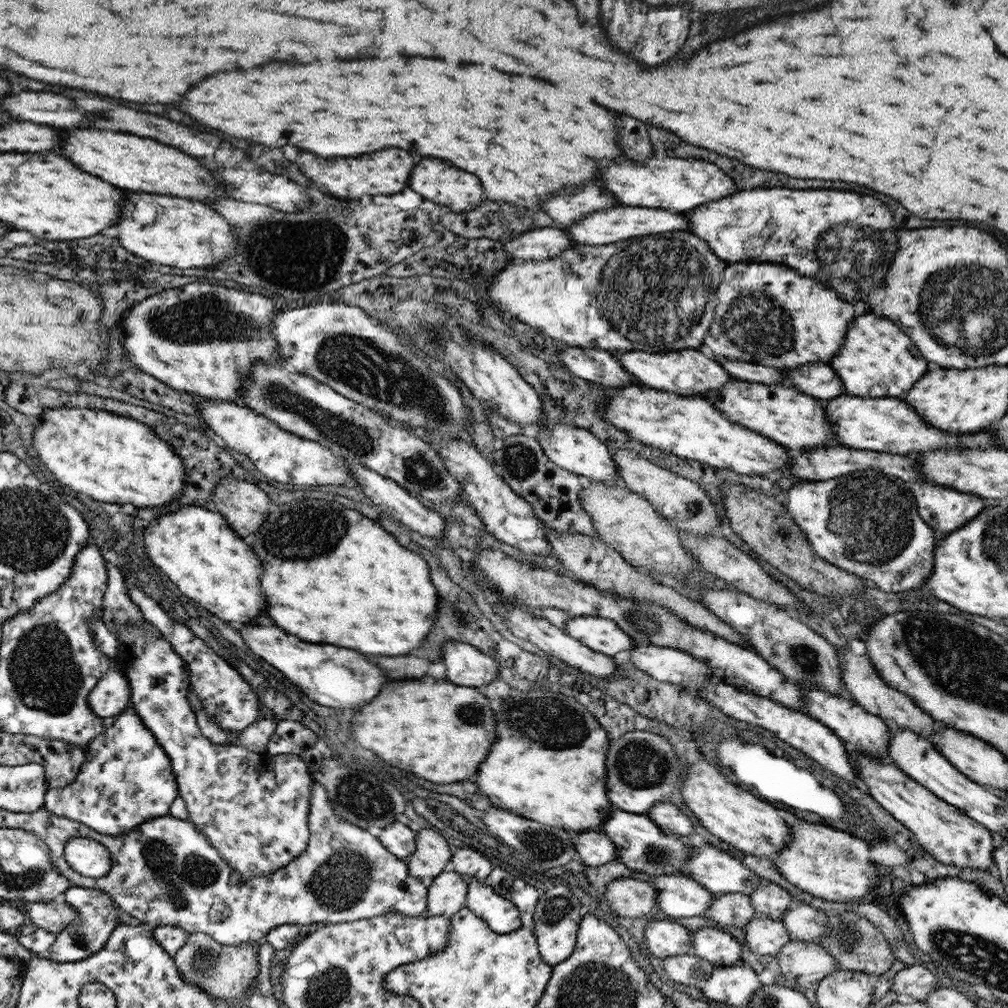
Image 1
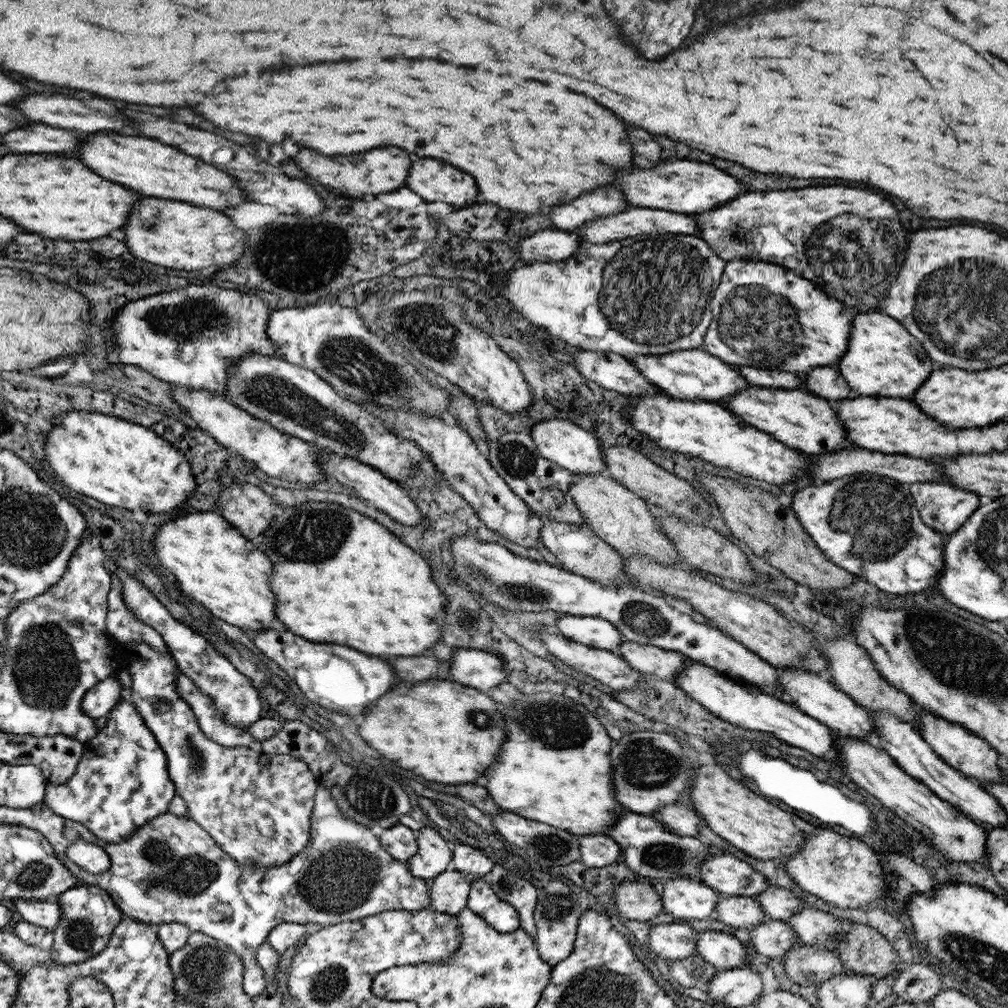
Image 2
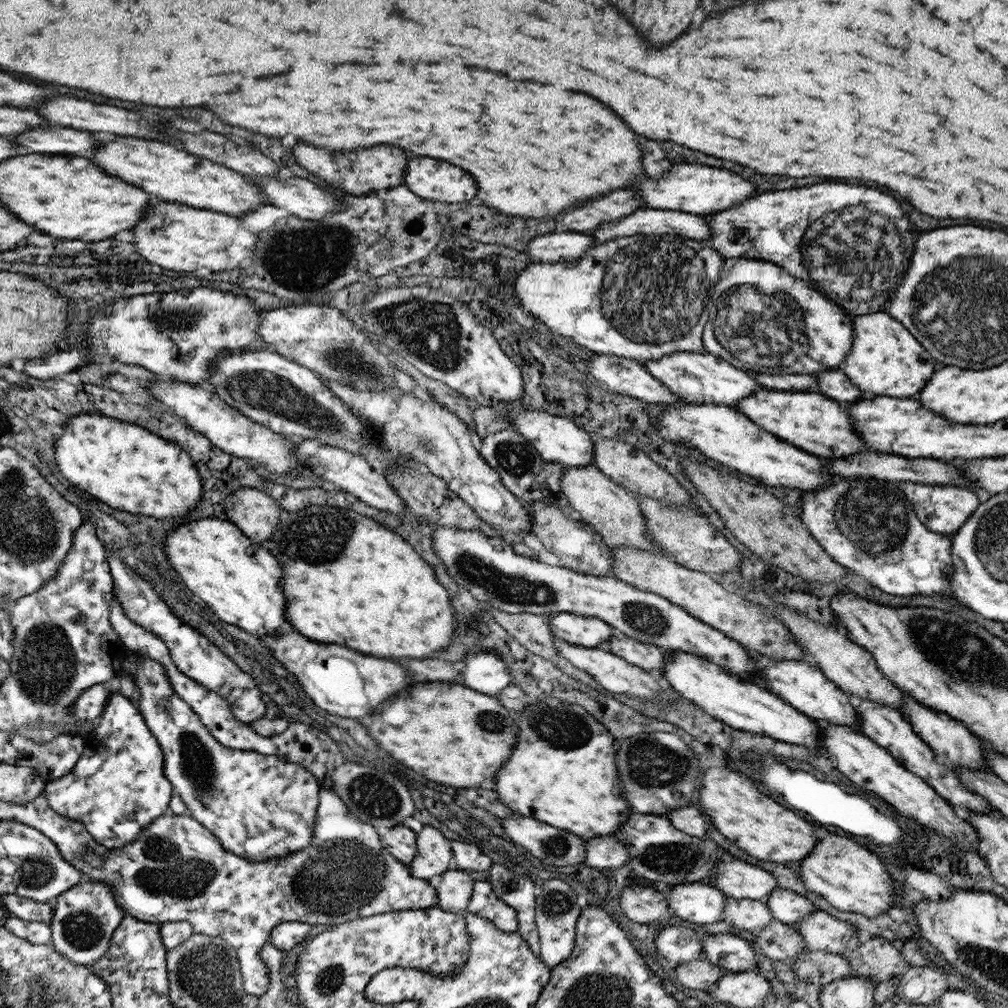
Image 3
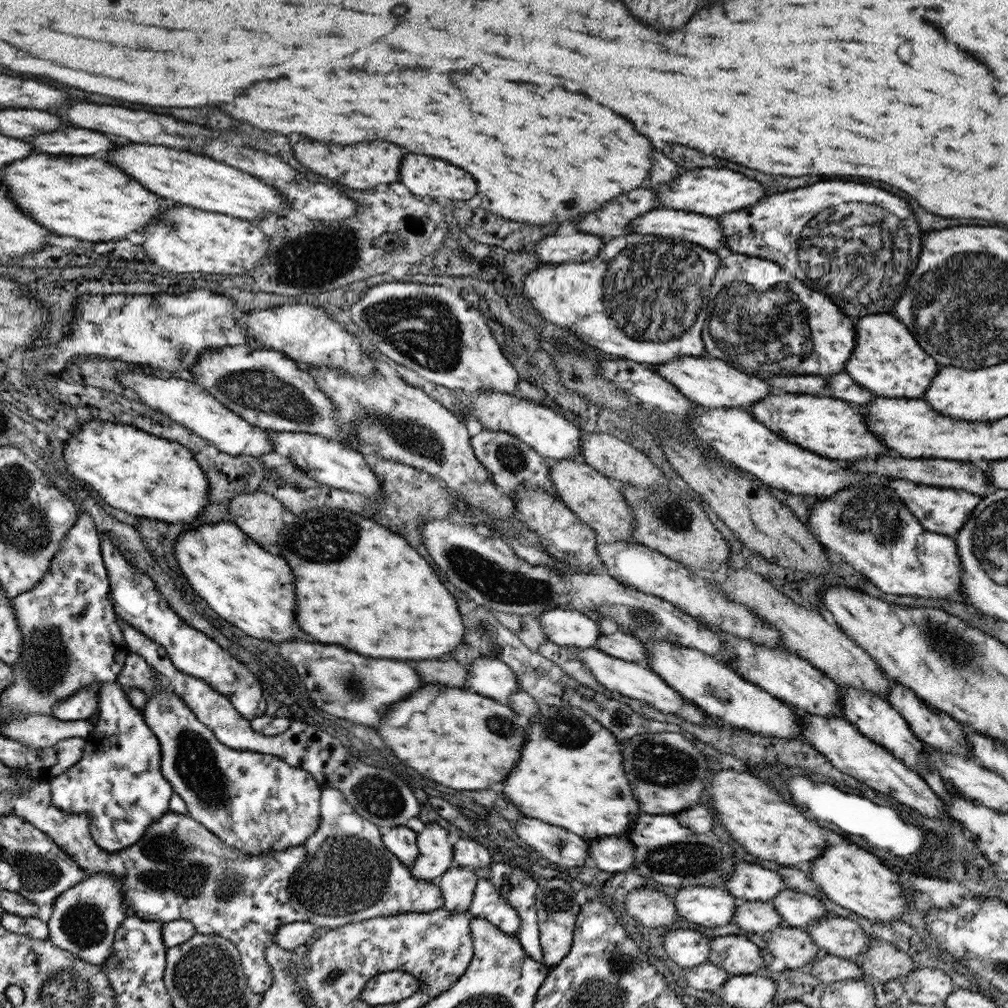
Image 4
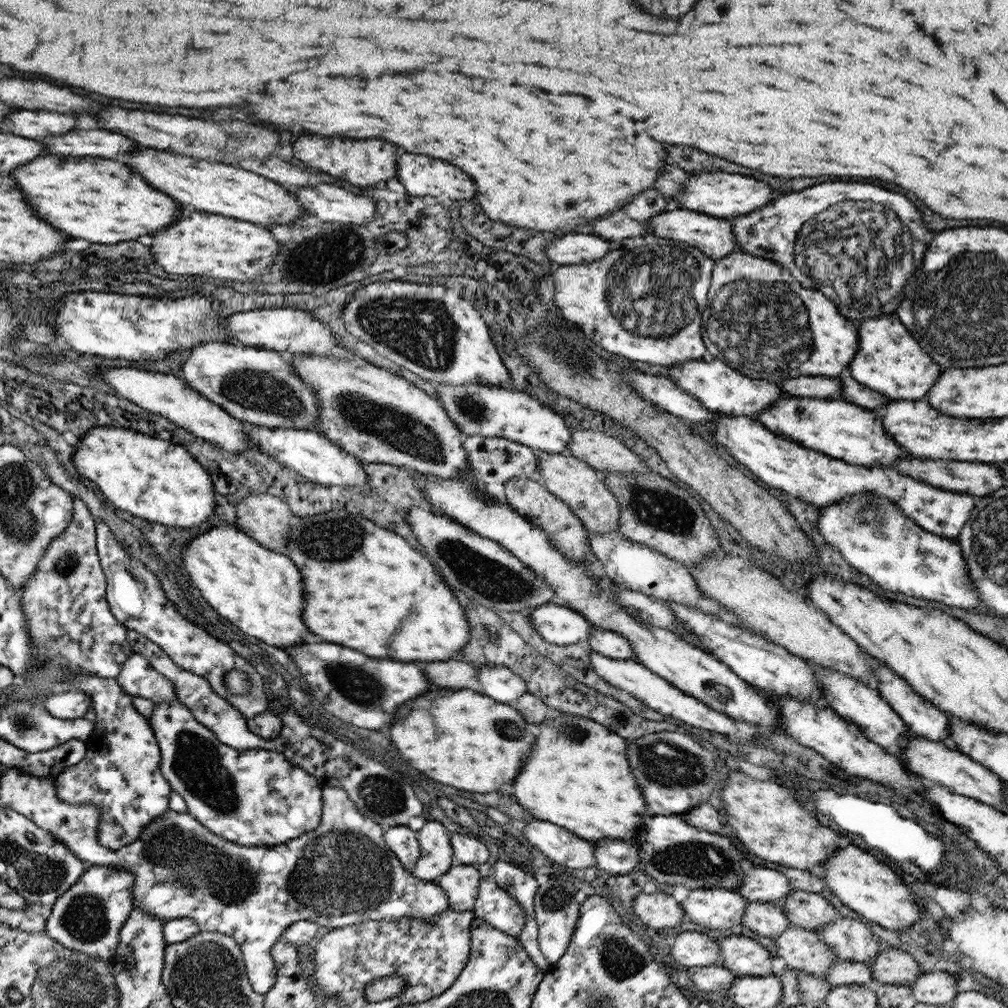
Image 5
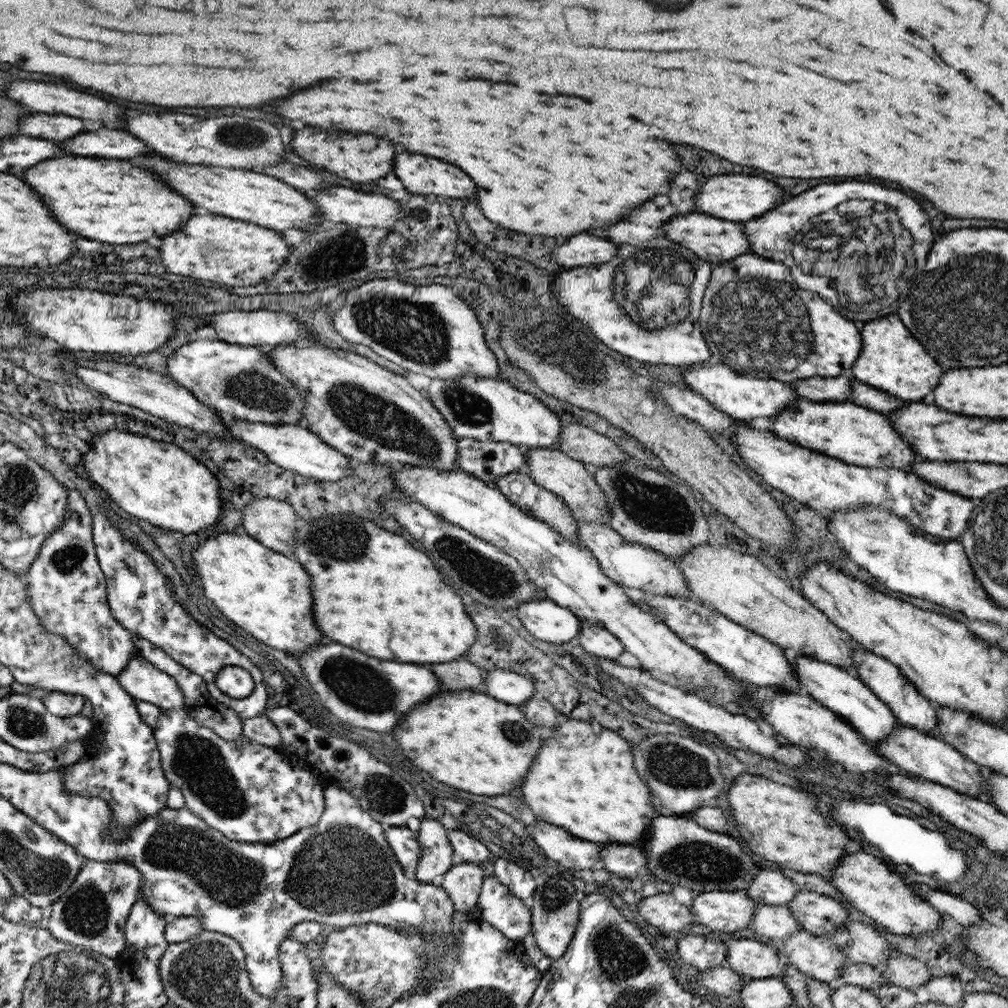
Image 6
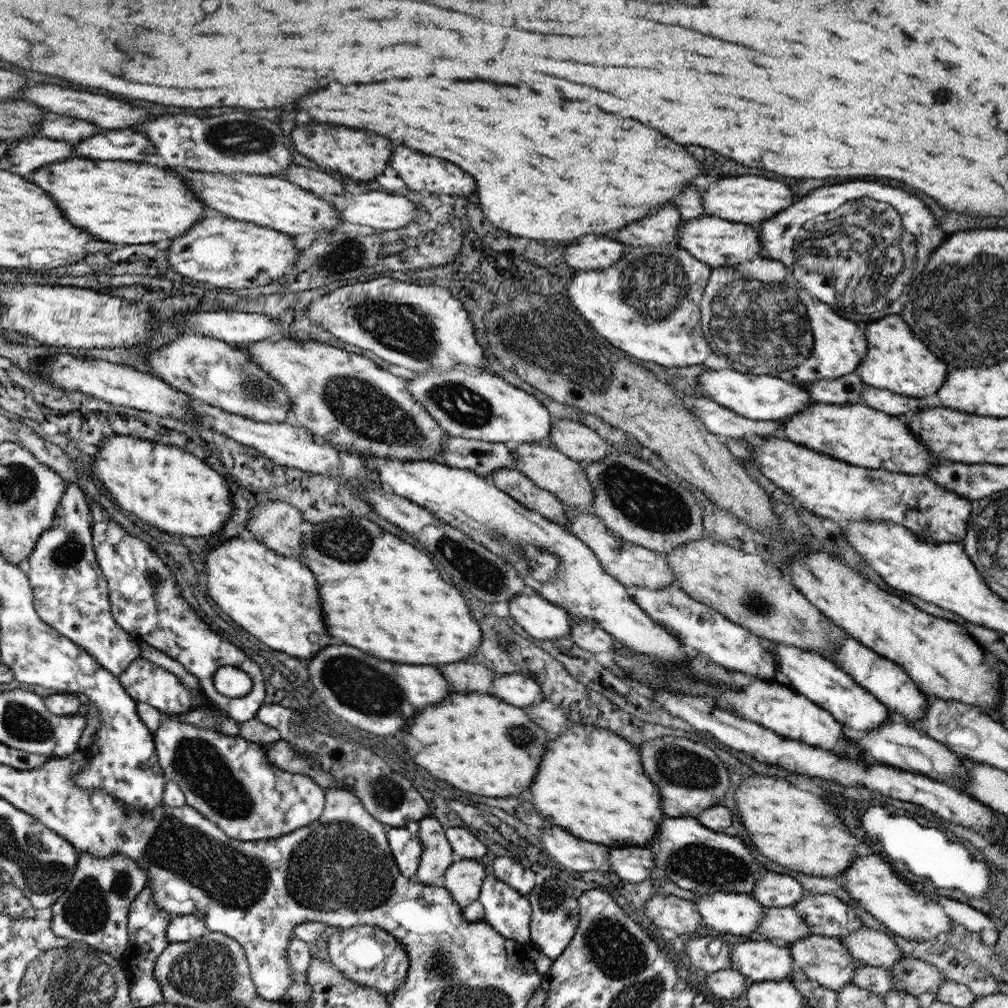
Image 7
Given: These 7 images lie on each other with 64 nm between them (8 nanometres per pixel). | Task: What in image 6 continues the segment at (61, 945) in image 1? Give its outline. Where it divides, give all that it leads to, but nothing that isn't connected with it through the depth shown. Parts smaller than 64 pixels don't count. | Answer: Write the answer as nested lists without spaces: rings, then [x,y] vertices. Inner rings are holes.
[[[84,859],[74,882],[51,905],[51,916],[44,922],[45,928],[55,940],[79,945],[100,952],[101,956],[116,959],[127,946],[123,926],[129,918],[130,909],[138,901],[140,886],[142,874],[132,864]]]

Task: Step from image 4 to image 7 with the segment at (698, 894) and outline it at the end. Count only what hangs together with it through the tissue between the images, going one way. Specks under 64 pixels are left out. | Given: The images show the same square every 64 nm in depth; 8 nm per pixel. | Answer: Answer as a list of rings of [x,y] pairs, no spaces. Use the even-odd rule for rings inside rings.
[[[712,892],[699,896],[694,903],[701,926],[718,933],[749,935],[756,932],[763,917],[761,907],[750,894]]]

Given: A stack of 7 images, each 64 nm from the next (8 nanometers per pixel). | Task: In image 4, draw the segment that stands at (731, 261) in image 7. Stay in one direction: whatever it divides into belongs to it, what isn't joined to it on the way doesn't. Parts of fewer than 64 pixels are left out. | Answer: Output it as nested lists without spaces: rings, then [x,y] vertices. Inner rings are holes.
[[[651,210],[631,222],[631,232],[691,242],[713,253],[724,253],[717,218],[681,210]]]

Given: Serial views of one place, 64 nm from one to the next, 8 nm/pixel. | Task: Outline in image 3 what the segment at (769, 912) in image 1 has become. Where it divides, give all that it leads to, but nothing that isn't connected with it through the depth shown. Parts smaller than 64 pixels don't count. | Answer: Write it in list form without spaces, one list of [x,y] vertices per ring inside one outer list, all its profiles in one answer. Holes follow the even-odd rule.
[[[779,886],[771,891],[765,906],[774,920],[789,926],[795,926],[805,915],[817,910],[813,902],[809,902],[807,898]]]

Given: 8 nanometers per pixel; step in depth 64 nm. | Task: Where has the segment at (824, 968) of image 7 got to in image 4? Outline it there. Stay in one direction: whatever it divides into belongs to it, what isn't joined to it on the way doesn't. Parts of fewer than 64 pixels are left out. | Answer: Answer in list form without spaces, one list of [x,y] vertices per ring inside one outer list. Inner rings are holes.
[[[785,925],[775,927],[771,933],[765,933],[763,939],[766,942],[765,950],[773,958],[783,960],[786,969],[802,970],[805,965],[825,954],[811,942],[807,932],[799,928]]]

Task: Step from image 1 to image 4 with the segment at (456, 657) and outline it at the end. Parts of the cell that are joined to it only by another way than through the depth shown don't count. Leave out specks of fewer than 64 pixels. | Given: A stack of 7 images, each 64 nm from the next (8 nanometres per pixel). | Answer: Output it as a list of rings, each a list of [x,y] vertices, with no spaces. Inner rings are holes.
[[[496,654],[479,656],[468,666],[465,688],[502,705],[519,688],[514,672]]]

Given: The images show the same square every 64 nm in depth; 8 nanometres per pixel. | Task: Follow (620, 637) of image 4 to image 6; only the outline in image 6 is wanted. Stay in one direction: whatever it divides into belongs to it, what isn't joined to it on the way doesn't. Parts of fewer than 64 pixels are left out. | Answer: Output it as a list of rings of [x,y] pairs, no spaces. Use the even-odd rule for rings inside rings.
[[[580,619],[580,627],[576,635],[577,642],[585,652],[600,658],[614,660],[624,650],[613,634],[584,619]]]

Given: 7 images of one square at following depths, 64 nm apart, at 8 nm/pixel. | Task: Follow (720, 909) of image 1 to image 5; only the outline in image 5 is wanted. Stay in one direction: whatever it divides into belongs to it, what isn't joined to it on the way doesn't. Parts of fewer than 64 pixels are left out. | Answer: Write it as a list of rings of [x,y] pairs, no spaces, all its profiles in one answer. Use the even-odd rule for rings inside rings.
[[[753,902],[745,904],[741,926],[748,928],[756,936],[776,938],[791,927],[778,904]]]

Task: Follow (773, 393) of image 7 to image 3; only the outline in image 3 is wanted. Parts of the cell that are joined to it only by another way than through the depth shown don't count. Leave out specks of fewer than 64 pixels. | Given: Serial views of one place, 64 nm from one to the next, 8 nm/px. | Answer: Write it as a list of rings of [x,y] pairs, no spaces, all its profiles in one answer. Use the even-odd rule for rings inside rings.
[[[674,352],[659,360],[641,362],[647,372],[681,400],[691,404],[733,407],[762,386],[749,374],[705,352]]]

